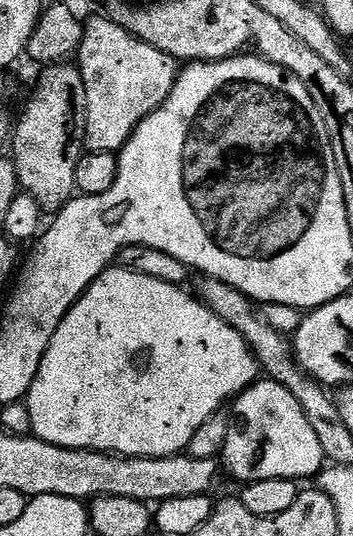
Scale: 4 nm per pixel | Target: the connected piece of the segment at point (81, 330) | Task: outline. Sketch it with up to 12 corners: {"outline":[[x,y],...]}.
{"outline":[[108,268],[61,320],[31,434],[182,454],[261,367],[183,286]]}

